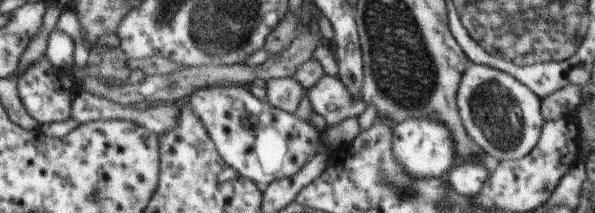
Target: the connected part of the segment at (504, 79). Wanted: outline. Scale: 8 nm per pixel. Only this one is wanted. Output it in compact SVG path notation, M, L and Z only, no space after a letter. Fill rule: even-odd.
M471 63L460 81L456 102L469 137L497 161L524 158L537 145L545 123L540 110L542 100L512 75Z

